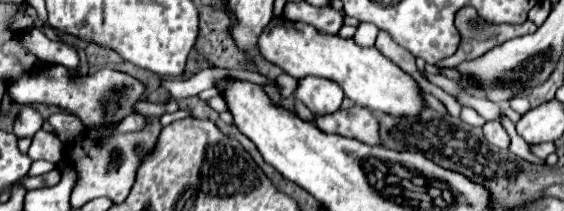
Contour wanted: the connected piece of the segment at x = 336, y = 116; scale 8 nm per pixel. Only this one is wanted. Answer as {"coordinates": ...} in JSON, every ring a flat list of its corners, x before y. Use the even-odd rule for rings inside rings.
{"coordinates":[[354,106,350,110,338,110,328,116,316,118,316,126,326,134,340,134,346,138,356,138,364,144,380,144,380,124,370,110]]}

